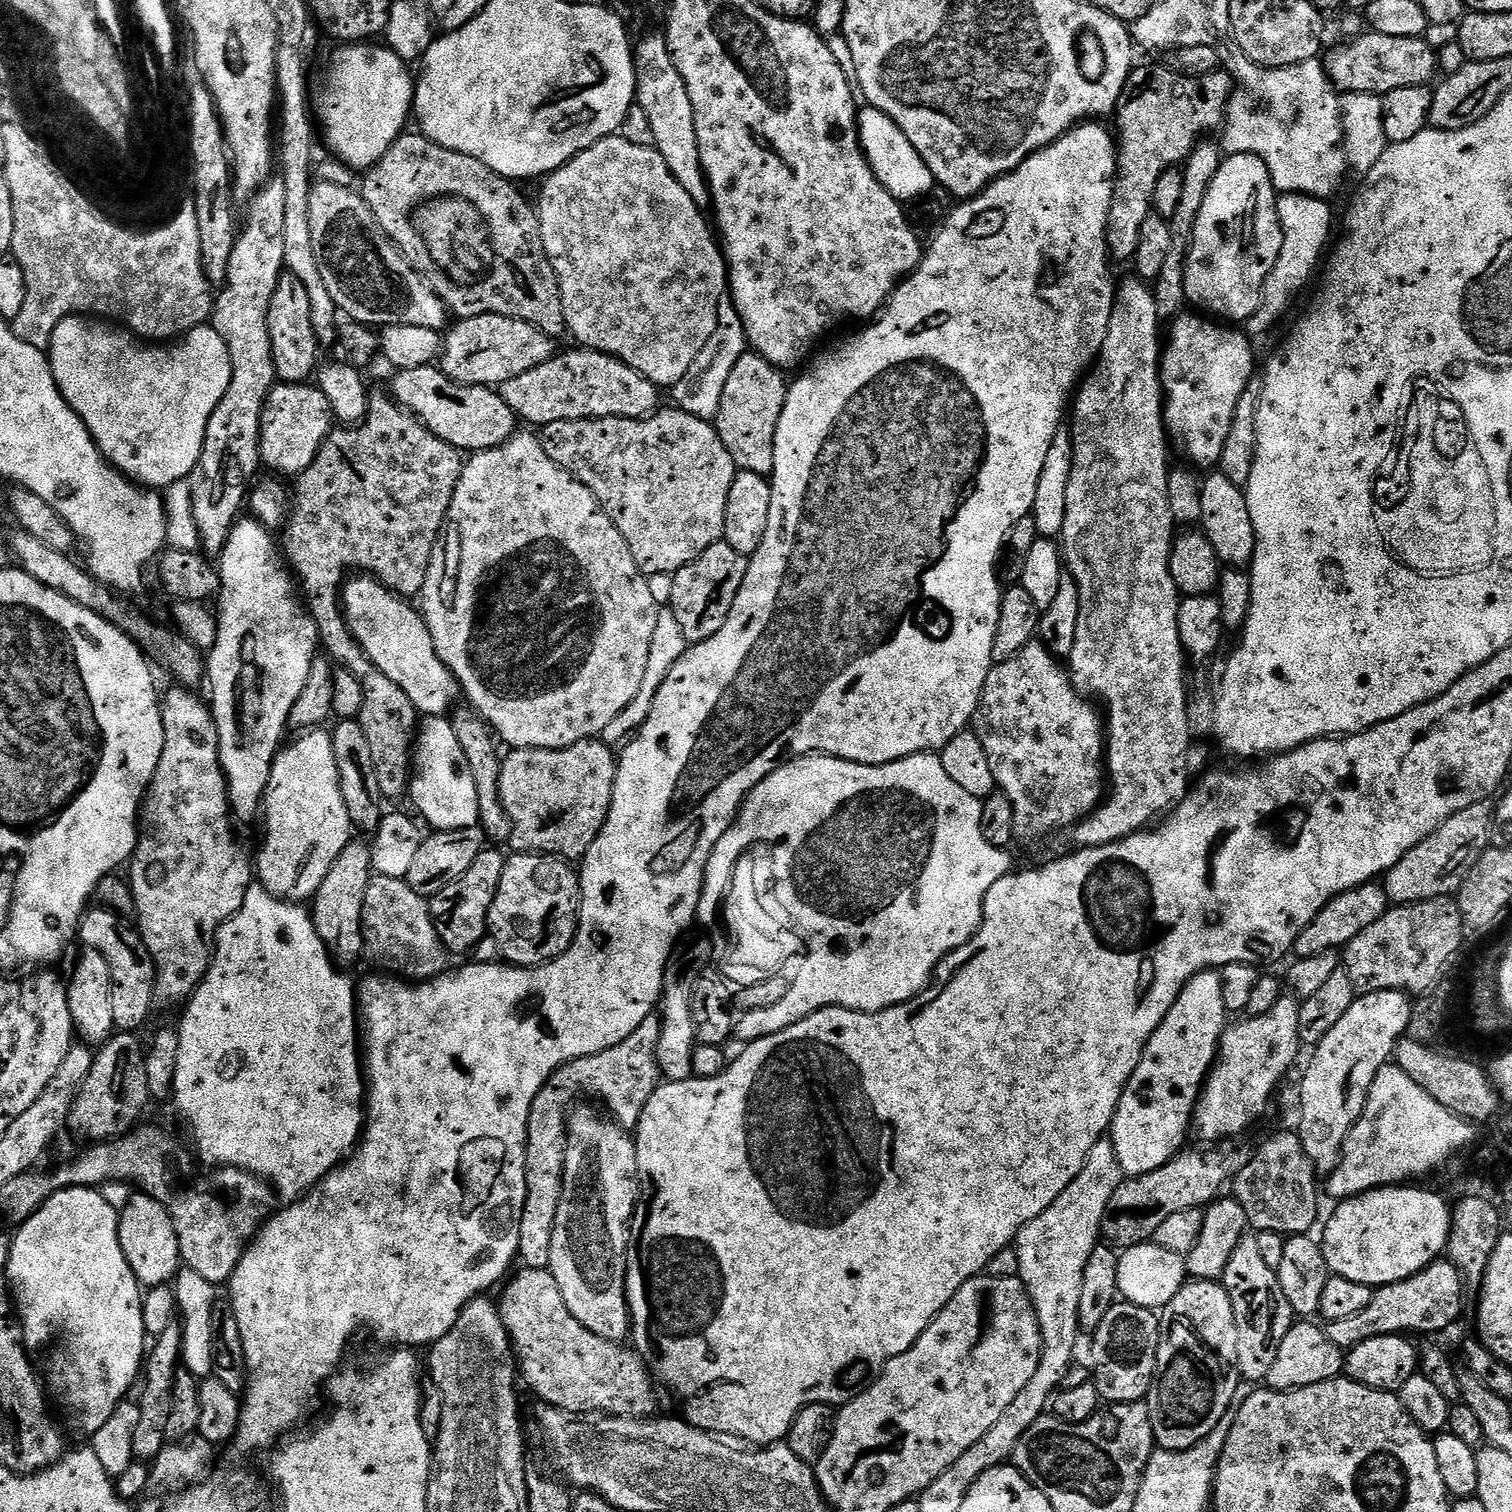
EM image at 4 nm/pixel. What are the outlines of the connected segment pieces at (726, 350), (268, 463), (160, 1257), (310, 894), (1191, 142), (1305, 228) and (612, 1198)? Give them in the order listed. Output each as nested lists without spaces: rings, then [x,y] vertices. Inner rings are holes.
[[[726,294],[718,306],[718,326],[714,334],[710,334],[710,342],[706,342],[706,346],[702,346],[702,354],[694,358],[694,366],[690,366],[690,370],[686,370],[686,374],[679,382],[672,385],[671,403],[686,414],[694,414],[694,418],[715,421],[726,381],[738,363],[738,358],[742,358],[747,351],[749,351],[748,339],[742,326],[742,318],[734,306],[731,295]]]
[[[278,382],[270,390],[266,406],[262,410],[260,459],[263,467],[281,472],[276,473],[281,477],[300,476],[314,463],[320,447],[324,445],[324,439],[331,434],[333,427],[332,407],[319,386],[313,386],[308,382],[302,384]]]
[[[132,1194],[129,1195],[126,1206],[119,1209],[118,1215],[118,1238],[122,1254],[126,1254],[126,1262],[130,1262],[130,1270],[136,1275],[136,1281],[145,1289],[171,1285],[182,1267],[182,1261],[178,1234],[166,1206],[152,1196]]]
[[[308,730],[297,736],[292,745],[281,747],[272,763],[262,805],[263,811],[268,811],[268,833],[260,857],[254,860],[258,883],[285,902],[311,901],[326,882],[330,866],[354,836],[346,802],[342,802],[331,735],[324,730]]]
[[[1168,66],[1133,67],[1114,113],[1118,155],[1116,190],[1108,219],[1108,251],[1113,261],[1135,261],[1142,226],[1154,212],[1158,180],[1171,168],[1183,165],[1197,144],[1215,128],[1216,131],[1223,129],[1232,89],[1232,73],[1228,70],[1217,70],[1205,76],[1186,76]]]
[[[1289,192],[1281,195],[1276,202],[1278,218],[1282,226],[1284,241],[1282,254],[1274,270],[1264,283],[1264,300],[1260,308],[1246,321],[1246,332],[1249,337],[1257,338],[1268,332],[1276,324],[1276,319],[1292,304],[1292,299],[1308,284],[1308,279],[1316,272],[1320,264],[1320,255],[1329,247],[1328,235],[1332,232],[1332,208],[1327,199],[1316,199],[1313,196]],[[1328,244],[1328,245],[1327,245]]]
[[[584,1102],[573,1107],[568,1113],[568,1141],[566,1142],[566,1158],[564,1159],[564,1189],[562,1198],[558,1202],[558,1214],[554,1218],[554,1234],[550,1238],[550,1262],[548,1268],[552,1273],[554,1282],[558,1282],[558,1290],[562,1290],[562,1299],[566,1302],[566,1310],[598,1336],[606,1340],[624,1342],[630,1336],[630,1321],[628,1319],[628,1300],[626,1294],[626,1274],[628,1273],[628,1246],[630,1243],[630,1225],[632,1215],[636,1212],[636,1204],[640,1200],[640,1171],[638,1170],[638,1158],[636,1157],[636,1141],[619,1124],[613,1122],[603,1111],[591,1108],[591,1103]]]

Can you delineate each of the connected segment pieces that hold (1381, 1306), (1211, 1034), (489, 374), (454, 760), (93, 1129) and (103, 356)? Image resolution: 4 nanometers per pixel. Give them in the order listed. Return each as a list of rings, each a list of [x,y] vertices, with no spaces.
[[[1437,1258],[1421,1272],[1402,1282],[1381,1284],[1370,1298],[1370,1306],[1354,1318],[1342,1318],[1338,1322],[1327,1322],[1326,1331],[1330,1342],[1342,1349],[1358,1346],[1366,1338],[1413,1334],[1412,1332],[1444,1332],[1460,1316],[1466,1307],[1464,1291],[1458,1270],[1447,1258]]]
[[[1216,970],[1200,972],[1181,990],[1174,1006],[1170,1006],[1170,1014],[1166,1014],[1158,1030],[1154,1030],[1118,1102],[1118,1110],[1112,1119],[1110,1139],[1125,1177],[1150,1174],[1166,1166],[1166,1162],[1173,1160],[1176,1153],[1185,1147],[1184,1139],[1189,1139],[1192,1127],[1192,1111],[1196,1109],[1196,1100],[1200,1097],[1204,1079],[1216,1060],[1216,1050],[1220,1047],[1220,1036],[1225,1027],[1226,1013],[1222,1002],[1220,973]]]
[[[482,314],[454,324],[447,329],[448,336],[446,332],[443,337],[438,367],[459,384],[483,388],[499,386],[510,382],[510,378],[518,378],[518,374],[526,374],[526,370],[534,370],[534,366],[542,366],[542,362],[554,355],[553,337],[533,324],[509,316]]]
[[[425,716],[419,721],[411,770],[410,797],[424,815],[425,825],[433,824],[431,827],[435,831],[449,832],[480,824],[480,799],[474,786],[474,774],[470,774],[470,762],[466,762],[466,754],[462,754],[462,745],[454,734],[451,719]]]
[[[117,1031],[95,1053],[90,1074],[82,1082],[72,1104],[70,1128],[90,1142],[111,1142],[129,1135],[137,1127],[144,1107],[150,1104],[146,1082],[146,1048],[139,1035]]]
[[[87,315],[68,316],[62,322],[58,322],[58,330],[54,330],[54,338],[46,355],[52,361],[52,373],[61,394],[64,395],[64,401],[80,415],[80,420],[88,427],[89,434],[100,447],[100,453],[117,472],[123,472],[129,480],[153,490],[166,490],[174,482],[191,477],[202,454],[202,446],[206,438],[206,422],[210,422],[210,414],[214,414],[218,402],[222,402],[232,377],[230,350],[216,328],[211,326],[196,328],[192,332],[187,332],[185,336],[179,337],[175,342],[164,342],[157,346],[155,343],[145,342],[136,333],[129,332],[127,328],[117,326],[115,323],[105,322],[100,318],[89,318]]]

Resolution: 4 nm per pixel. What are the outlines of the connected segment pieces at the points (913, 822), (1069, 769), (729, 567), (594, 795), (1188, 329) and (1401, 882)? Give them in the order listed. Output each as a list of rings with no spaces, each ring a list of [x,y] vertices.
[[[919,752],[913,756],[907,756],[901,760],[895,760],[889,764],[855,764],[849,760],[839,760],[833,756],[822,756],[819,754],[813,754],[810,756],[800,756],[797,760],[791,760],[788,764],[783,764],[778,770],[774,770],[774,774],[770,774],[762,781],[759,786],[751,792],[748,799],[744,801],[740,806],[739,812],[736,813],[736,819],[726,830],[726,834],[722,834],[722,838],[718,842],[718,846],[714,846],[714,850],[710,854],[710,862],[706,866],[706,874],[704,875],[704,885],[708,888],[731,888],[734,891],[734,882],[736,878],[752,878],[752,884],[754,884],[754,912],[749,914],[744,913],[746,907],[742,902],[732,902],[736,904],[736,912],[740,912],[740,916],[736,916],[736,920],[748,920],[748,924],[736,924],[736,928],[740,928],[740,940],[738,940],[738,946],[736,946],[736,952],[734,952],[734,958],[740,962],[740,970],[752,971],[757,966],[762,968],[769,968],[772,972],[775,972],[780,967],[794,966],[802,962],[802,958],[805,957],[808,960],[820,959],[826,961],[830,976],[818,980],[814,986],[808,988],[808,984],[800,978],[796,980],[796,988],[792,988],[792,996],[788,996],[788,1008],[782,1008],[777,1006],[775,1002],[769,1003],[768,1014],[772,1016],[796,1016],[796,1008],[813,1008],[817,1012],[820,1008],[849,1008],[855,1012],[881,1012],[887,1008],[893,1008],[895,1004],[901,1004],[907,1000],[912,1000],[928,987],[932,973],[936,971],[937,966],[940,964],[941,958],[949,956],[956,948],[962,947],[967,940],[971,940],[973,934],[980,929],[980,922],[984,918],[984,899],[986,894],[990,890],[990,886],[994,886],[994,882],[998,882],[1004,876],[1009,875],[1013,871],[1014,865],[1012,860],[1007,855],[1009,854],[1005,849],[995,848],[983,837],[982,834],[982,816],[983,816],[983,803],[981,797],[974,794],[966,794],[966,790],[962,790],[962,786],[957,786],[955,782],[950,779],[950,774],[946,774],[945,768],[942,766],[939,755],[931,752]]]
[[[1028,644],[1014,658],[992,665],[976,708],[974,731],[990,758],[997,789],[1013,804],[1013,834],[1020,842],[1044,840],[1063,828],[1071,829],[1091,816],[1106,796],[1105,717],[1091,699],[1077,692],[1069,669],[1060,664],[1046,645]]]
[[[723,542],[710,546],[694,562],[682,566],[671,577],[672,604],[670,610],[674,618],[678,618],[678,626],[682,626],[682,634],[689,645],[706,642],[706,638],[714,638],[722,626],[726,626],[726,618],[730,614],[730,606],[734,606],[734,598],[738,598],[738,590],[742,590],[742,582],[746,578],[749,557],[738,554]]]
[[[603,739],[565,748],[512,750],[500,765],[500,800],[512,823],[511,851],[579,862],[590,850],[610,814],[617,753]]]
[[[1181,314],[1176,317],[1171,325],[1172,333],[1169,336],[1167,333],[1166,347],[1162,352],[1160,384],[1164,388],[1164,426],[1168,429],[1171,443],[1175,447],[1177,444],[1193,460],[1193,465],[1201,464],[1202,467],[1211,469],[1220,459],[1222,446],[1226,446],[1238,402],[1254,378],[1255,372],[1252,371],[1256,368],[1256,356],[1252,353],[1253,341],[1243,331],[1235,332],[1232,329],[1235,327],[1225,326],[1203,315],[1188,315]]]
[[[1491,799],[1478,802],[1474,806],[1466,806],[1466,810],[1458,810],[1434,834],[1427,836],[1414,850],[1410,850],[1396,863],[1390,871],[1385,872],[1382,883],[1389,901],[1393,905],[1417,904],[1443,896],[1455,897],[1464,879],[1474,870],[1478,858],[1493,843],[1496,827],[1496,806]]]

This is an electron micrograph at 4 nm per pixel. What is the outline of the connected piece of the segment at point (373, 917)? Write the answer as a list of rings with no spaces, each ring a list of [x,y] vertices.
[[[373,875],[366,890],[366,902],[362,906],[362,934],[364,935],[364,956],[373,964],[373,969],[392,978],[403,978],[408,982],[423,982],[442,976],[449,971],[450,953],[432,921],[429,901],[410,890],[407,879],[399,880],[389,876]]]

